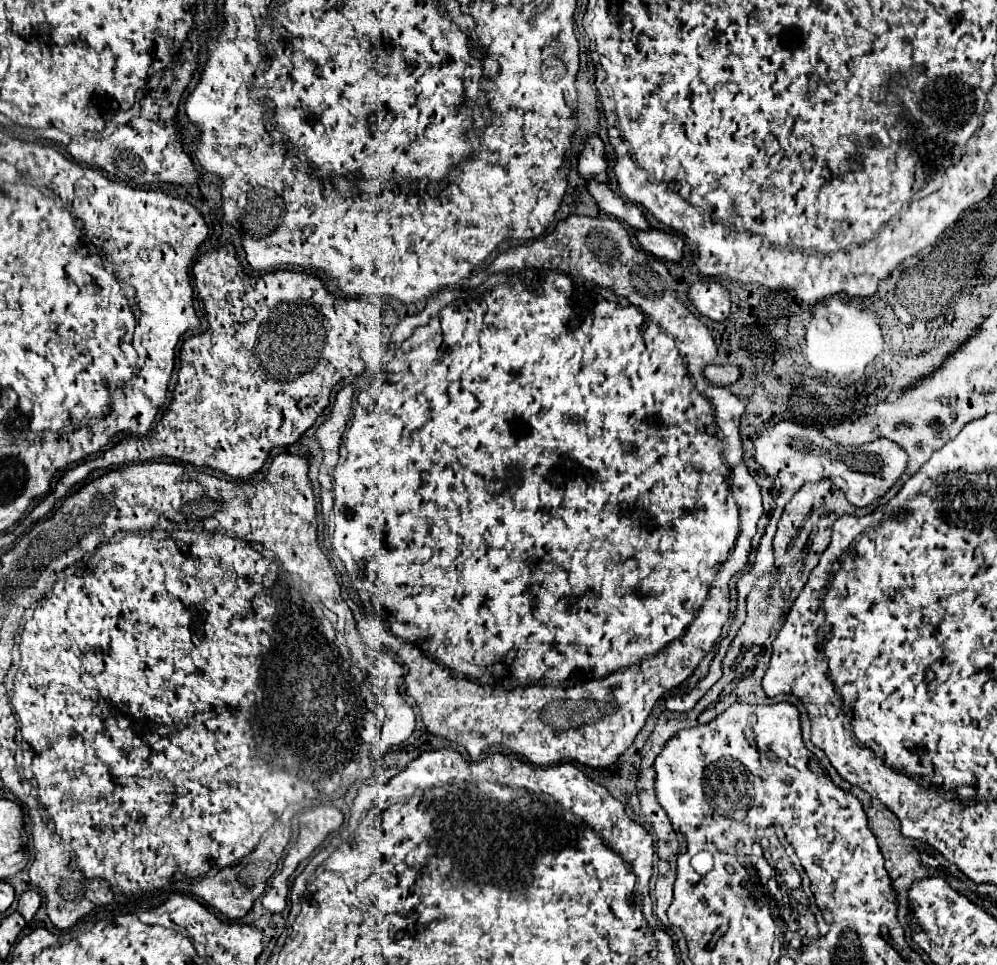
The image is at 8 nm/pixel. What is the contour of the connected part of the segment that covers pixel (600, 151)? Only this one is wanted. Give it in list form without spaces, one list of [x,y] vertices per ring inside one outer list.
[[[590,134],[586,138],[586,146],[578,154],[578,172],[584,178],[592,174],[598,180],[608,180],[606,168],[608,168],[608,160],[604,154],[604,144],[598,138],[598,134]]]

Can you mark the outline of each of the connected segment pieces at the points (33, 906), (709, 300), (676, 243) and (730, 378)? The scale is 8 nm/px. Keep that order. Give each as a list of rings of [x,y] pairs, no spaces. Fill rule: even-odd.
[[[26,890],[20,894],[20,900],[18,900],[18,912],[26,918],[26,920],[32,920],[32,916],[36,914],[36,910],[40,908],[40,894],[36,890]]]
[[[718,282],[690,284],[688,298],[692,300],[694,308],[710,320],[720,322],[730,314],[730,292]]]
[[[648,228],[648,230],[634,230],[636,240],[642,250],[650,252],[656,258],[664,258],[670,262],[680,262],[684,256],[684,242],[678,234],[658,230],[658,228]]]
[[[710,364],[704,368],[704,376],[716,386],[728,386],[740,378],[740,370],[734,364]]]

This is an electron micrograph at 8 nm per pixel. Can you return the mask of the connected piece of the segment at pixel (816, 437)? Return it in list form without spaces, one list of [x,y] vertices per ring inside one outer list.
[[[780,420],[774,426],[762,428],[760,432],[756,432],[752,436],[752,442],[754,442],[756,464],[760,464],[772,480],[780,478],[780,482],[774,482],[774,490],[778,492],[778,496],[776,496],[776,508],[774,508],[772,518],[770,518],[770,526],[766,528],[758,548],[756,548],[756,558],[750,566],[750,572],[744,572],[736,582],[738,594],[748,594],[750,582],[772,568],[772,564],[774,564],[772,538],[776,534],[776,528],[772,528],[772,526],[774,526],[774,522],[780,520],[784,506],[794,496],[794,492],[798,492],[800,486],[804,486],[806,482],[830,480],[830,482],[834,482],[834,486],[838,490],[844,492],[844,496],[850,504],[868,506],[888,492],[888,488],[906,470],[906,460],[908,460],[908,454],[904,450],[900,450],[900,446],[894,444],[892,440],[880,438],[880,440],[856,446],[856,450],[854,450],[854,446],[846,448],[846,446],[834,444],[814,426],[800,426],[800,424],[790,422],[790,420]]]

